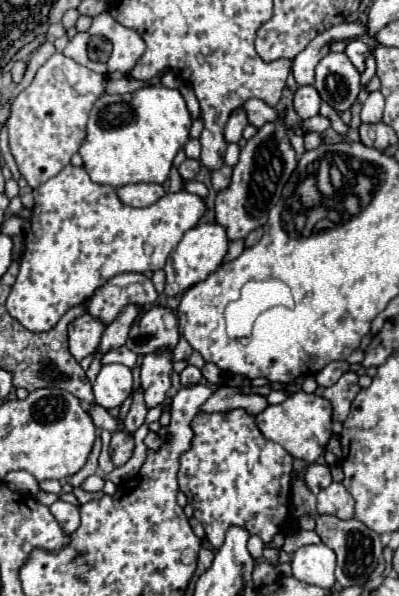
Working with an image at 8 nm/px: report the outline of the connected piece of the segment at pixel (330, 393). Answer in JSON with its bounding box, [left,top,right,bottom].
[316,371,360,423]

